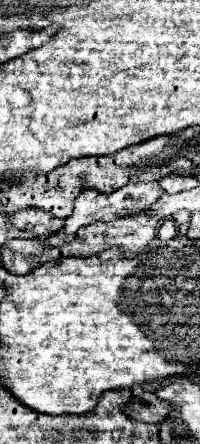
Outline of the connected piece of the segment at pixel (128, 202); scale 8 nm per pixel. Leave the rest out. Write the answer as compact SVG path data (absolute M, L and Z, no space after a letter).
M149 181L149 183L131 183L127 185L127 189L119 189L111 195L103 195L103 193L97 193L93 189L85 189L79 193L79 197L75 199L75 209L71 213L69 219L65 219L65 227L61 229L61 233L57 235L51 235L47 237L47 243L49 245L63 245L71 239L75 239L75 233L79 227L83 225L91 225L95 221L115 221L119 217L127 217L127 215L133 215L137 211L143 211L147 207L151 207L159 197L161 197L163 191L159 191L159 181Z

